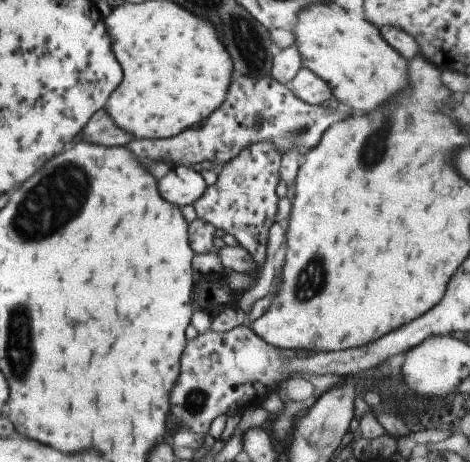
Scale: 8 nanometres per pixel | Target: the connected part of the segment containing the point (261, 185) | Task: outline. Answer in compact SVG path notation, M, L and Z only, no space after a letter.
M266 141L247 146L221 166L216 182L207 186L202 196L192 203L200 220L230 234L236 239L239 247L251 254L257 266L247 275L251 275L255 281L264 262L268 228L273 223L277 211L278 198L274 188L279 180L280 161L279 152Z

